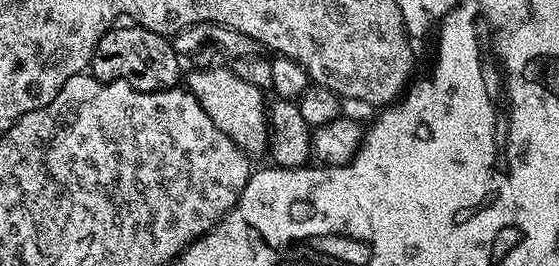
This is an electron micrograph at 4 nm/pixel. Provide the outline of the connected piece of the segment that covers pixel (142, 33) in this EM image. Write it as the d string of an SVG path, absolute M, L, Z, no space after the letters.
M115 25L104 33L104 37L100 37L94 50L94 60L89 66L94 78L101 83L127 83L137 91L169 91L177 88L183 71L178 64L180 56L174 51L173 42L147 27L122 26Z

